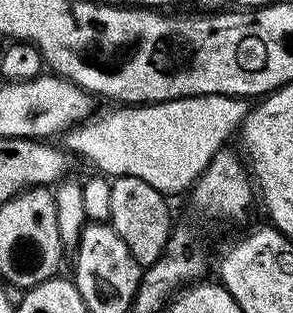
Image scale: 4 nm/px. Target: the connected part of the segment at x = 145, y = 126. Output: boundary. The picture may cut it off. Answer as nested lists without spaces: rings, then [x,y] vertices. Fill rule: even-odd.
[[[209,94],[186,96],[180,100],[165,100],[162,104],[144,104],[132,108],[119,106],[116,109],[116,112],[100,111],[98,114],[92,114],[82,124],[67,129],[66,151],[76,157],[84,156],[95,167],[92,169],[108,177],[136,176],[149,182],[149,186],[153,186],[157,191],[172,194],[171,192],[179,192],[182,188],[187,190],[194,185],[205,170],[205,166],[226,145],[223,143],[230,136],[232,139],[233,133],[242,125],[249,111],[249,104],[246,99],[238,96]]]

